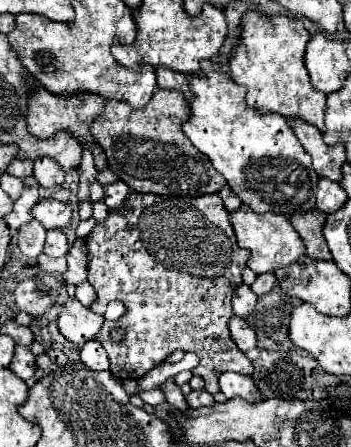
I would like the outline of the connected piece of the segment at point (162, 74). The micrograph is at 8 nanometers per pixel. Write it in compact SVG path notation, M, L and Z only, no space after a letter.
M156 69L156 77L158 77L158 87L160 89L180 89L186 97L186 101L192 101L192 91L190 91L190 83L186 75L180 75L172 69Z

